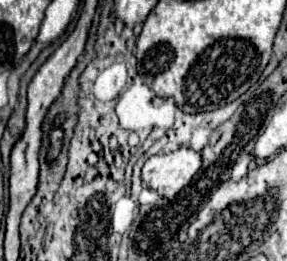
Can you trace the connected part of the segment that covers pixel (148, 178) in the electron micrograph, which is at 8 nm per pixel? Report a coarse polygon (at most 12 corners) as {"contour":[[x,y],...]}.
{"contour":[[158,153],[142,167],[146,187],[171,201],[192,181],[200,153]]}

